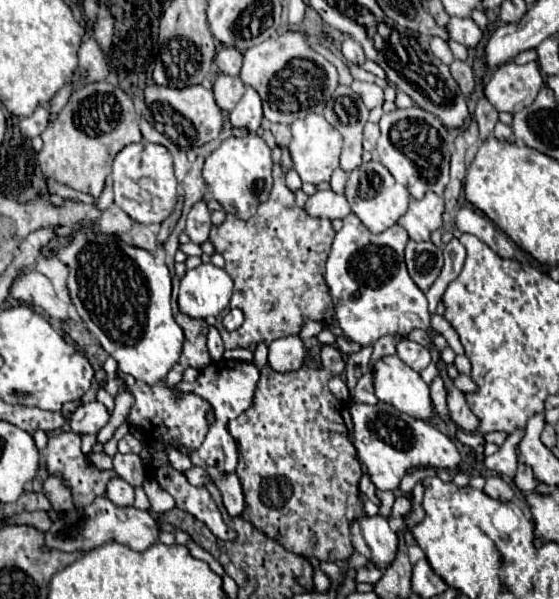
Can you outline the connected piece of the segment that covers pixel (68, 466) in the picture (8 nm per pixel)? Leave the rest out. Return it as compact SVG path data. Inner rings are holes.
M59 432L55 436L51 434L49 436L49 442L47 442L47 446L45 446L45 450L41 454L47 460L49 474L55 474L55 472L61 472L63 474L67 486L73 490L73 502L75 502L77 508L91 504L97 496L103 496L105 494L105 488L107 488L107 482L113 476L117 476L113 470L99 472L95 466L91 466L89 460L85 460L85 456L81 452L81 440L77 438L75 432Z

